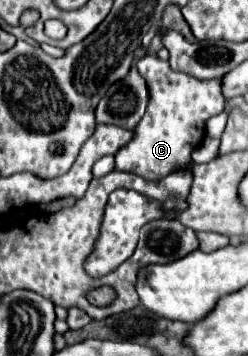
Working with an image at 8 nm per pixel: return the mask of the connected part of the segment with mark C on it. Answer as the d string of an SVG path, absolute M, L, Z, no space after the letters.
M144 56L136 62L138 72L146 78L150 102L144 118L134 128L134 136L126 148L120 148L116 158L116 170L132 172L144 180L162 180L170 172L188 166L192 152L206 138L208 118L224 110L224 96L220 92L220 80L198 80L194 76L184 76L174 72L168 61L158 56Z

